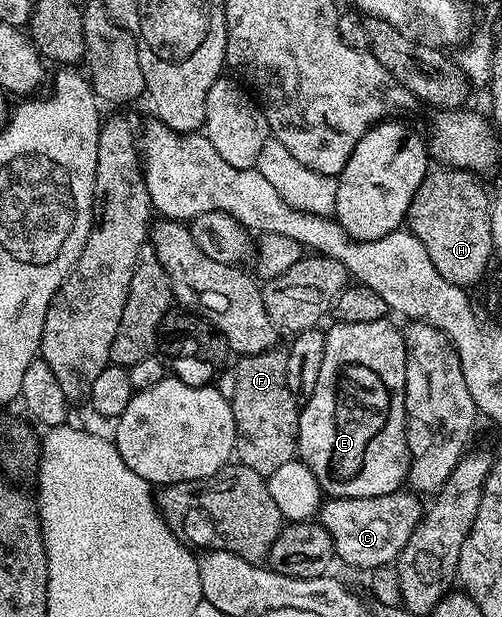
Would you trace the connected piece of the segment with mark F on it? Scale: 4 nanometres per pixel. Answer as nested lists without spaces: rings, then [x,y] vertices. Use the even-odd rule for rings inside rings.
[[[273,349],[237,358],[235,363],[236,380],[230,390],[236,422],[234,455],[239,462],[267,477],[274,473],[274,469],[286,465],[298,455],[296,442],[301,404],[296,392],[290,389],[286,377],[288,356],[283,350]]]

